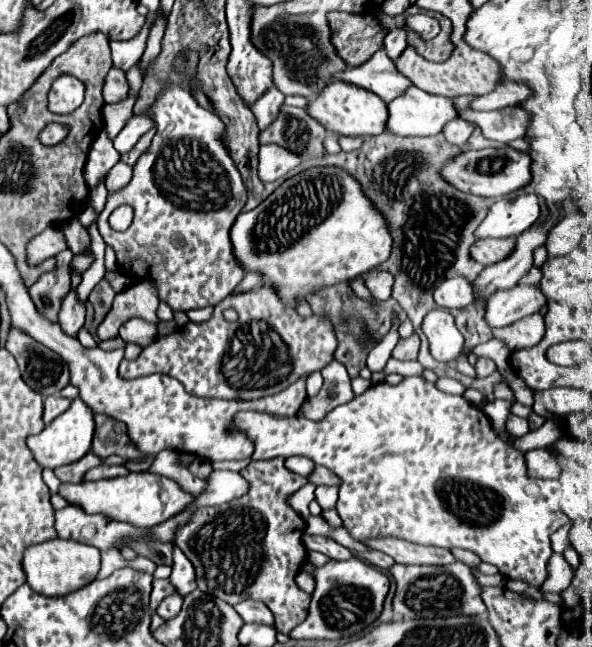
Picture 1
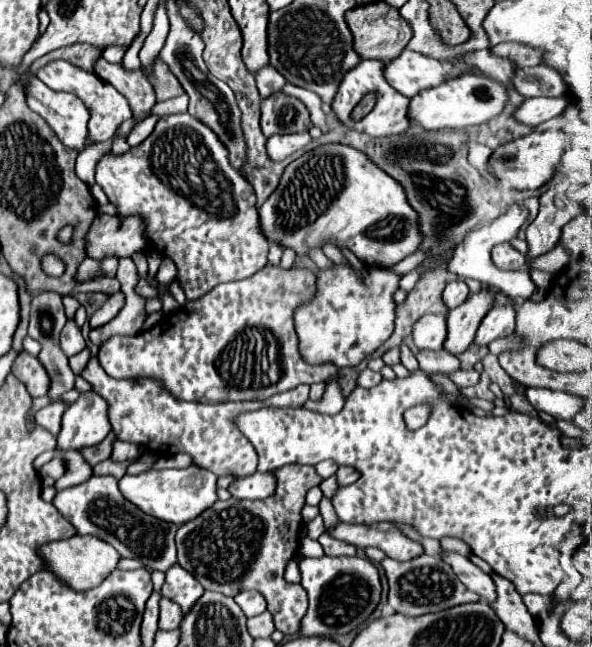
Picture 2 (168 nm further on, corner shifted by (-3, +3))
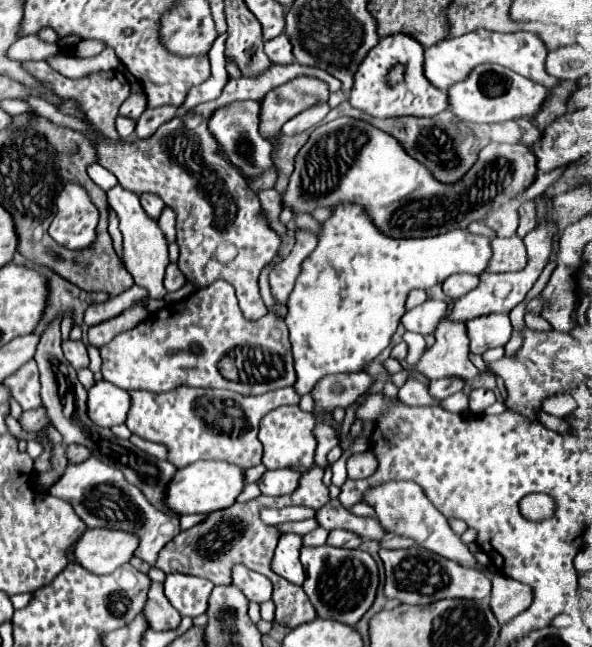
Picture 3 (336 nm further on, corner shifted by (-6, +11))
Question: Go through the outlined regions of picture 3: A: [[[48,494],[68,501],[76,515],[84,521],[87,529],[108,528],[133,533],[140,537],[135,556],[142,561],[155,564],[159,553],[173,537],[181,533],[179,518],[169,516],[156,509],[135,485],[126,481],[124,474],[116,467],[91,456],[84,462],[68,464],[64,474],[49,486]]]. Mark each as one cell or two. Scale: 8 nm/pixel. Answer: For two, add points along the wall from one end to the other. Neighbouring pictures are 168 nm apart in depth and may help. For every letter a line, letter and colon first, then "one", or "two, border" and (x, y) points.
A: one

